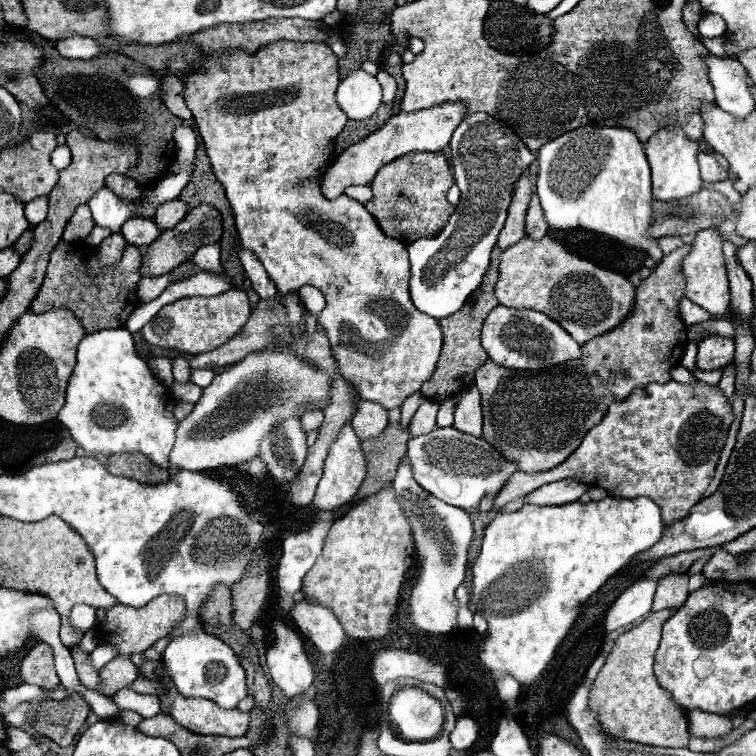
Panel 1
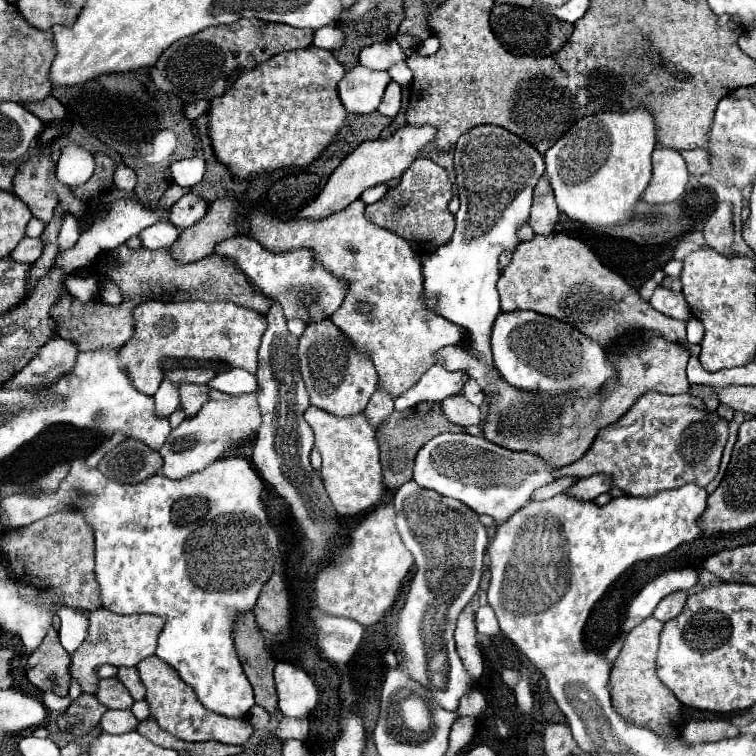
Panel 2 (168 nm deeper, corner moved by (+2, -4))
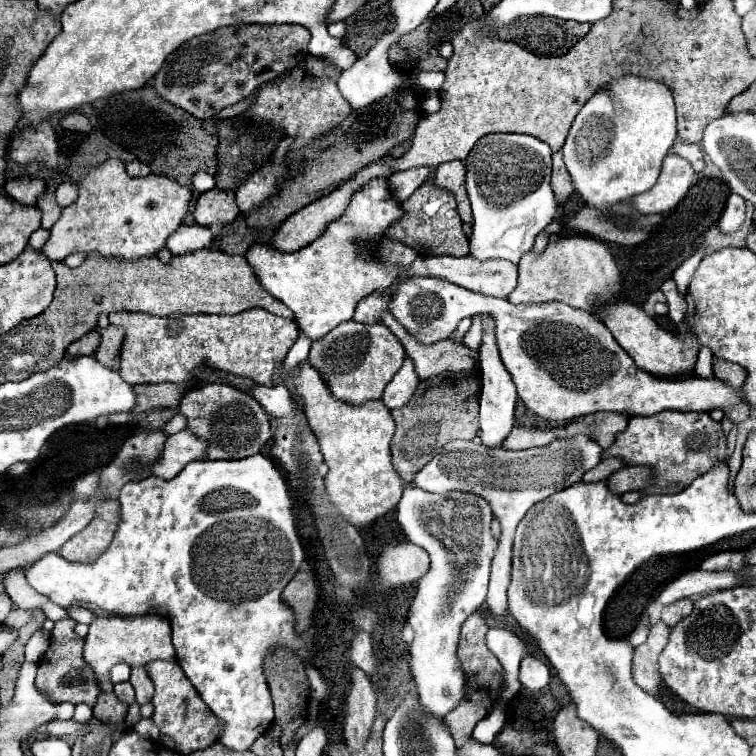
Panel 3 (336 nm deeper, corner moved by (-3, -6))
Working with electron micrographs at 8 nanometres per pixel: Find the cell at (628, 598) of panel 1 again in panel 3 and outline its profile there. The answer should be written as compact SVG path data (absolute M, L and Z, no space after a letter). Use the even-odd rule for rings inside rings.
M688 571L684 575L680 575L678 579L670 581L662 593L656 597L656 601L660 605L670 605L678 599L684 597L694 597L694 595L704 595L704 593L712 593L712 591L720 591L720 589L730 589L740 585L744 579L740 573L732 573L732 571L718 571L718 573L710 573L710 571Z

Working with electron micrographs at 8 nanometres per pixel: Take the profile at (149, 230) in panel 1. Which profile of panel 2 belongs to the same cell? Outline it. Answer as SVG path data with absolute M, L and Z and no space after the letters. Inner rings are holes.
M157 221L155 225L143 229L139 233L139 237L141 237L143 247L147 247L147 249L163 249L163 247L171 247L179 239L179 233L181 231L175 229L175 225Z

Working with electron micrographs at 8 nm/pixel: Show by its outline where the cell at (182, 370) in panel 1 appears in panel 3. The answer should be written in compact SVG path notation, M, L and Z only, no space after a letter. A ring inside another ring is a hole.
M210 383L210 385L190 389L184 393L178 411L188 419L188 429L208 443L208 459L244 459L248 455L258 453L272 435L270 433L270 417L264 411L264 407L260 407L260 403L256 399L252 399L248 393L234 389L230 385Z

